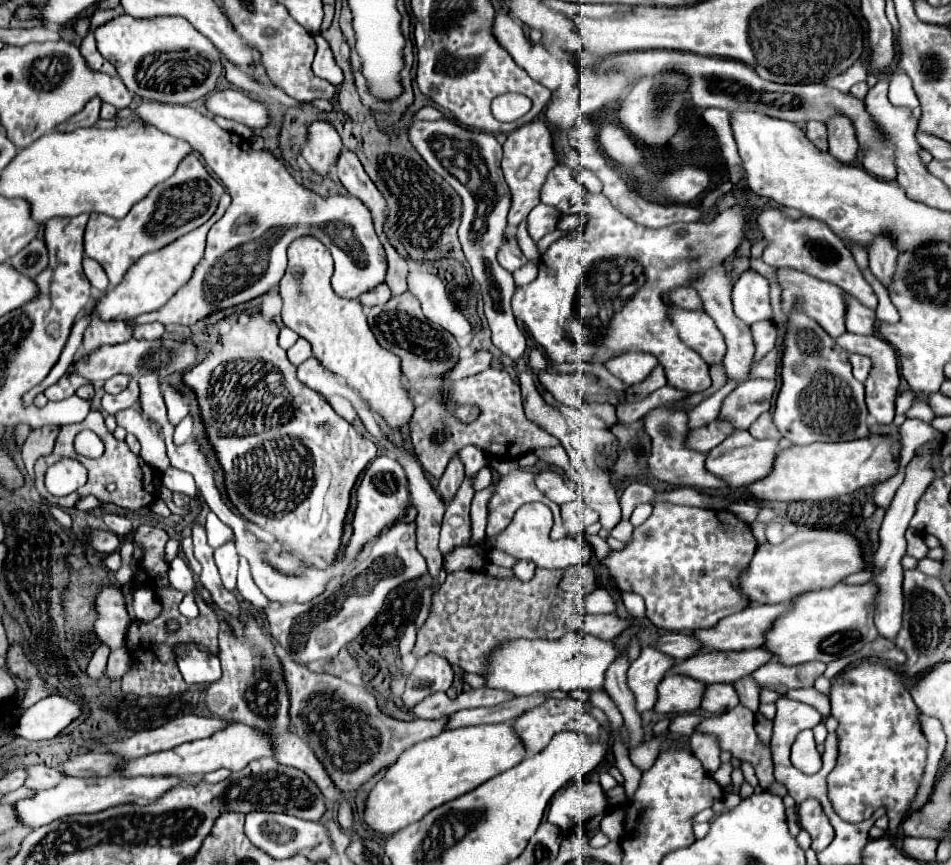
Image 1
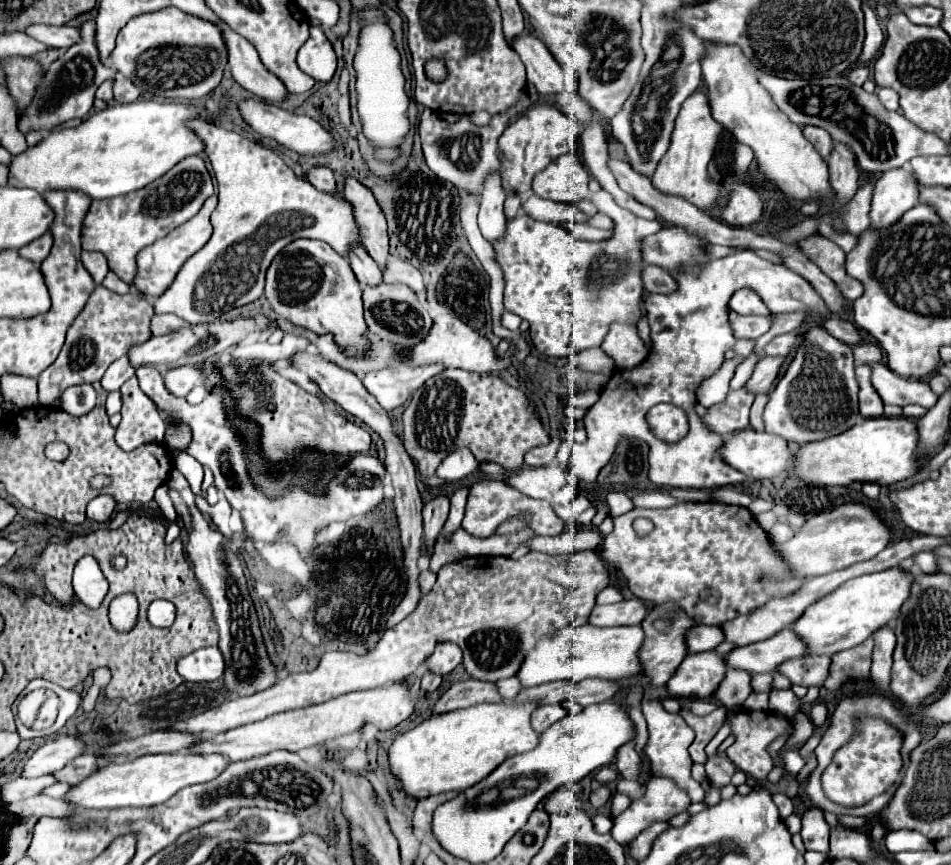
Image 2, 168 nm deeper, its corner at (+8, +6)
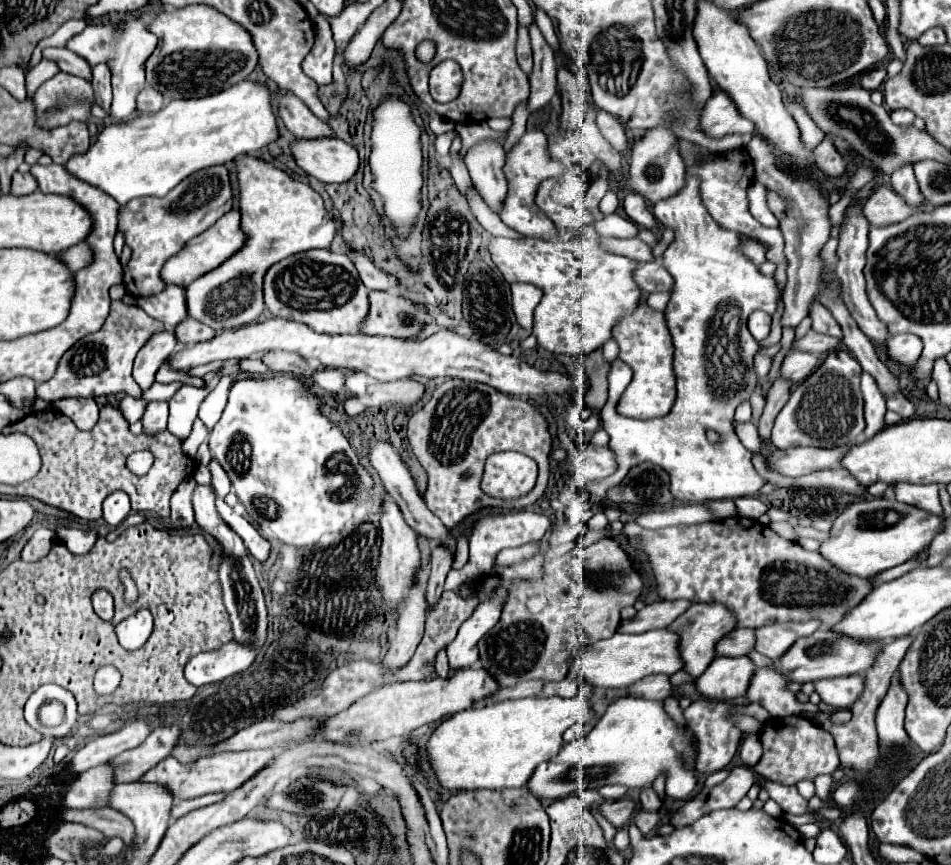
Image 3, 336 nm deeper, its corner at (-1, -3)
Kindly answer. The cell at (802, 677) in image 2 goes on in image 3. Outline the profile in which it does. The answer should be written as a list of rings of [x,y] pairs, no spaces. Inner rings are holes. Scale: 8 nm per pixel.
[[[858,674],[818,680],[814,684],[816,684],[816,692],[820,694],[822,702],[826,702],[832,708],[850,708],[864,690],[864,678]]]

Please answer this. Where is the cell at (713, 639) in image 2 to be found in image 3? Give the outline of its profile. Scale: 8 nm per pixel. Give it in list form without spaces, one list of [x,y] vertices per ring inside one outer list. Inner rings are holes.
[[[738,628],[732,630],[722,642],[718,642],[718,656],[746,656],[754,650],[756,630],[754,628]]]

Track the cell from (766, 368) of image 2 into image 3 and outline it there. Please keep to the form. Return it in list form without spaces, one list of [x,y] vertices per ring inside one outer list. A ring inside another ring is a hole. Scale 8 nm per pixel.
[[[792,352],[784,358],[780,374],[784,378],[790,378],[794,384],[808,378],[816,368],[820,366],[820,356],[810,352]]]

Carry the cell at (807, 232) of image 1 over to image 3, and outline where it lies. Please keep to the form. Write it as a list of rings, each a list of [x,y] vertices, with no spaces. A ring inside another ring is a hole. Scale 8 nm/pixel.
[[[759,381],[750,398],[750,404],[752,407],[751,421],[754,422],[754,424],[757,424],[760,416],[762,416],[765,402],[766,401],[763,398],[762,393],[761,393],[761,383]]]

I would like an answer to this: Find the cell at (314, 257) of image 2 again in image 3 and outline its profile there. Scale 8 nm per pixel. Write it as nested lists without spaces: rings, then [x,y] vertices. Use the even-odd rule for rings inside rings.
[[[306,250],[270,266],[264,274],[264,304],[274,316],[308,324],[312,330],[354,334],[366,318],[368,290],[346,256],[330,250]]]

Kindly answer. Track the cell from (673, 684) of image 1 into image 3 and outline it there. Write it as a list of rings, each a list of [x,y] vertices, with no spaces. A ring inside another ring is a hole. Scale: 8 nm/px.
[[[718,656],[696,680],[696,686],[710,700],[734,700],[746,694],[754,670],[756,666],[748,656]]]

